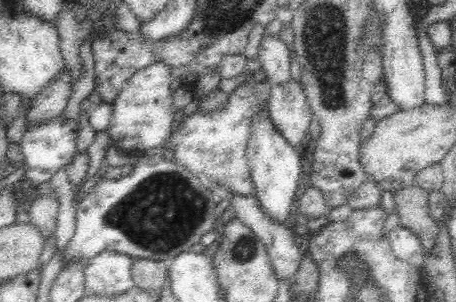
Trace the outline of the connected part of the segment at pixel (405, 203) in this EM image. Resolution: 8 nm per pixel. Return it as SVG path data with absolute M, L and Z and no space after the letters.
M409 185L393 191L395 198L396 218L400 227L411 229L420 240L425 253L433 251L433 245L440 231L439 221L435 221L429 214L429 192L426 189Z

